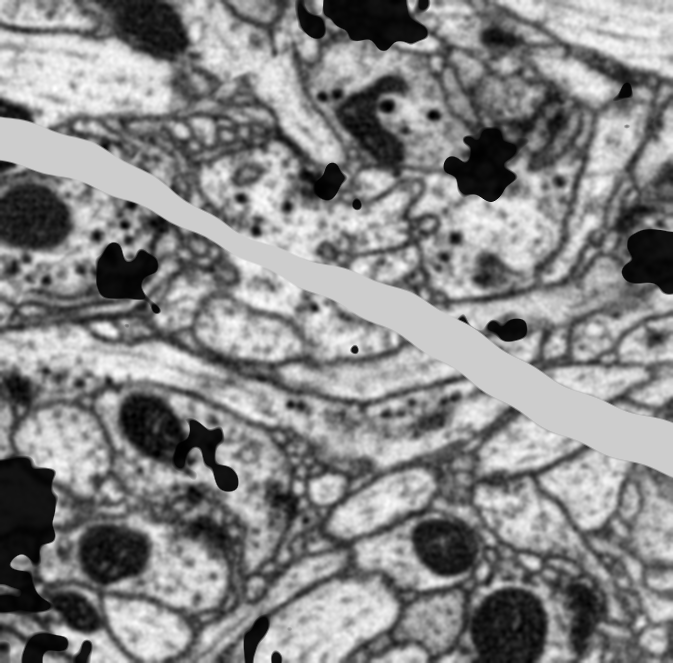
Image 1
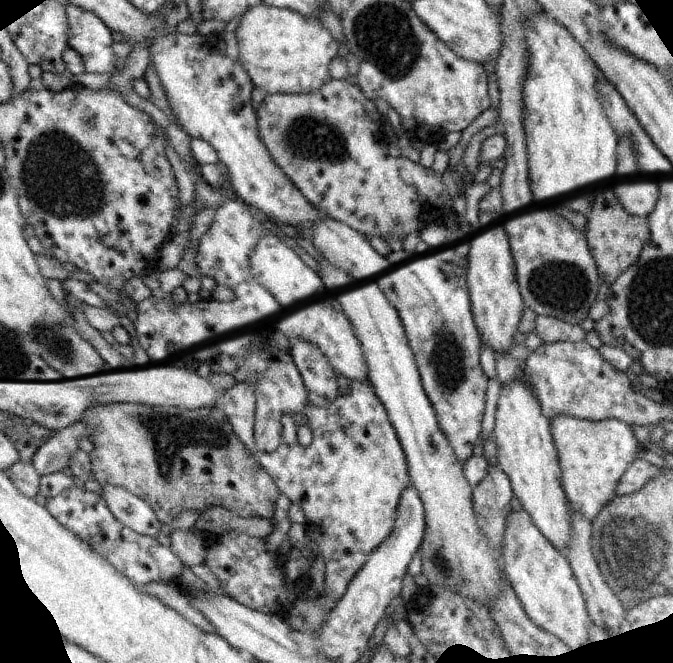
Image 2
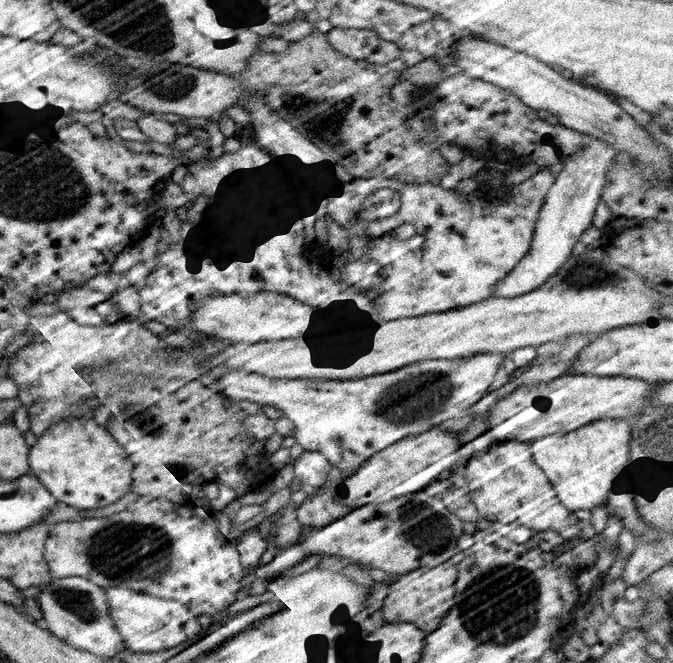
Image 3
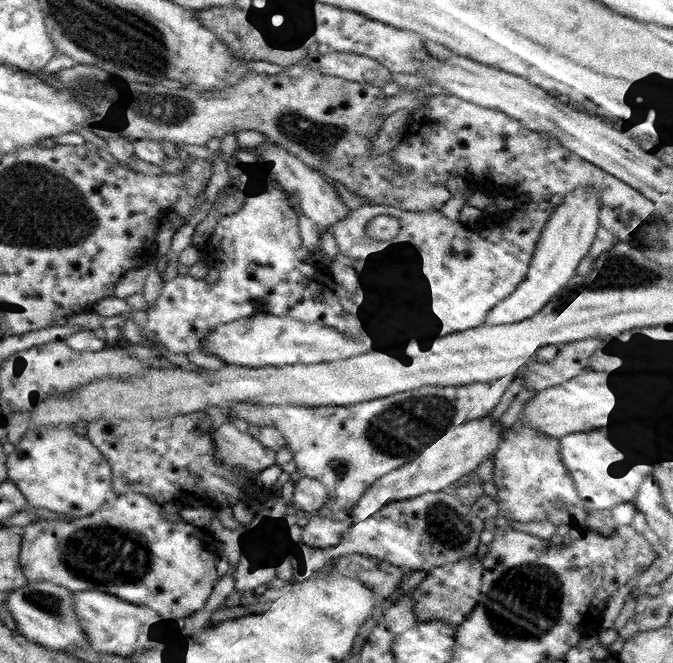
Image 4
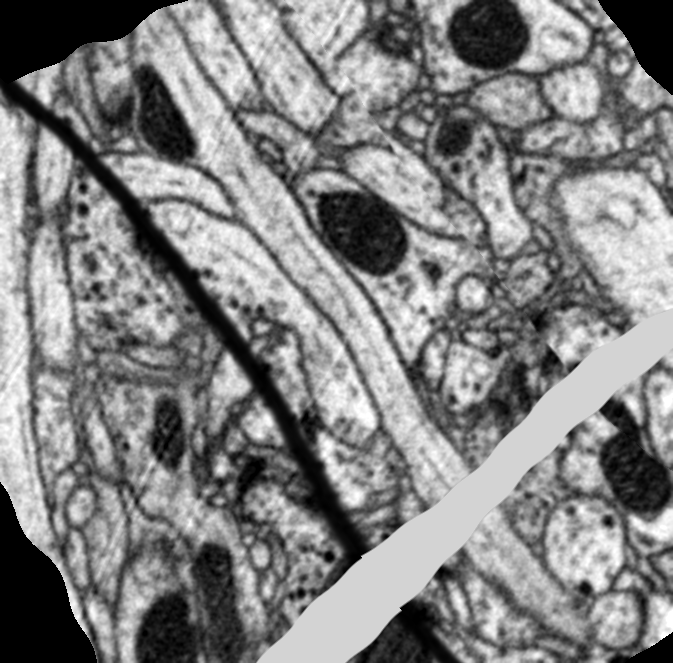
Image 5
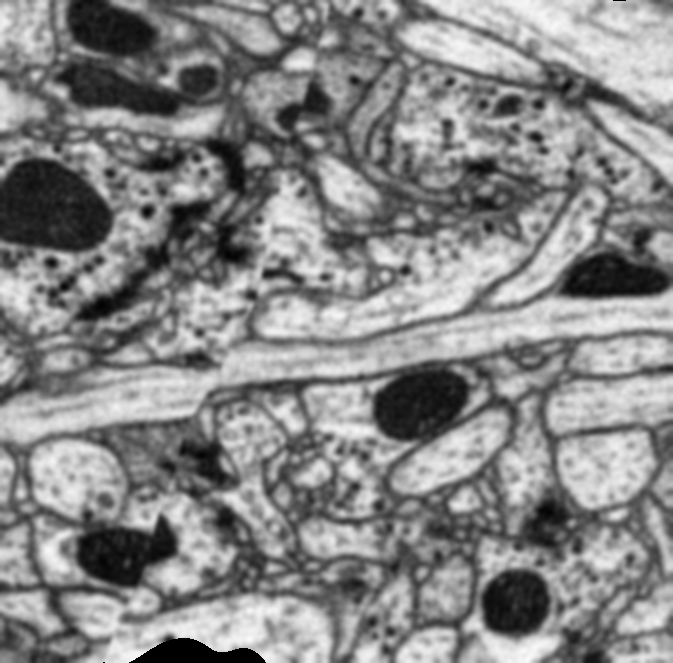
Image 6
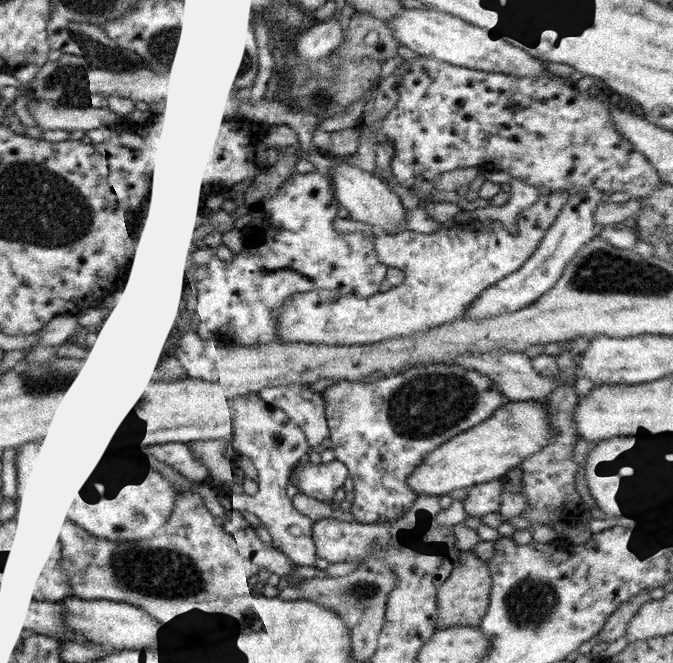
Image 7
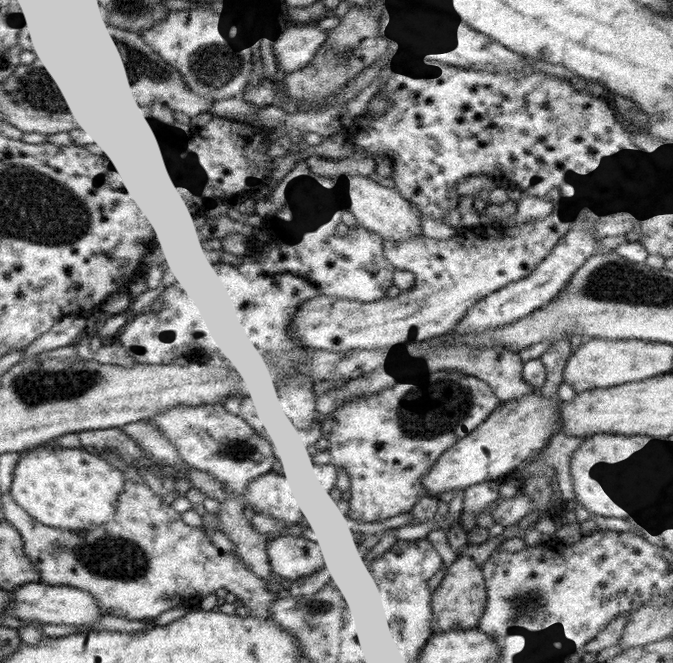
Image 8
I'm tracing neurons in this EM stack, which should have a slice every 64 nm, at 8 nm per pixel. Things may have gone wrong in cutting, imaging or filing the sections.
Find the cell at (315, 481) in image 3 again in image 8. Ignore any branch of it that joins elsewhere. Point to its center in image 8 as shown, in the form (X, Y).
(282, 498)

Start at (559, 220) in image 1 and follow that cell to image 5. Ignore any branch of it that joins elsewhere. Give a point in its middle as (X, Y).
(218, 265)

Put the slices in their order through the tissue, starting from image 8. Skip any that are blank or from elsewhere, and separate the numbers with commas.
8, 7, 6, 5, 4, 3, 2, 1

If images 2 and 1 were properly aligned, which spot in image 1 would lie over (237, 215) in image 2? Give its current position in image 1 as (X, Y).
(169, 324)

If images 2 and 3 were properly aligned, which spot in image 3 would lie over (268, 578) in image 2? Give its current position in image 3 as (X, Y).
(499, 125)

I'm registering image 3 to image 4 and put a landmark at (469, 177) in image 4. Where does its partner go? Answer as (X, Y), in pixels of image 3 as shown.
(469, 152)

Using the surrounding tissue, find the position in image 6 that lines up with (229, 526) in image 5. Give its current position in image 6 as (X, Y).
(197, 134)

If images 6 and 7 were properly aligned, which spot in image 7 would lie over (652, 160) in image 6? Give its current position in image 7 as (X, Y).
(653, 157)

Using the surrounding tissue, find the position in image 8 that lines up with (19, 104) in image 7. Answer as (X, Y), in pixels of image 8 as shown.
(0, 107)

